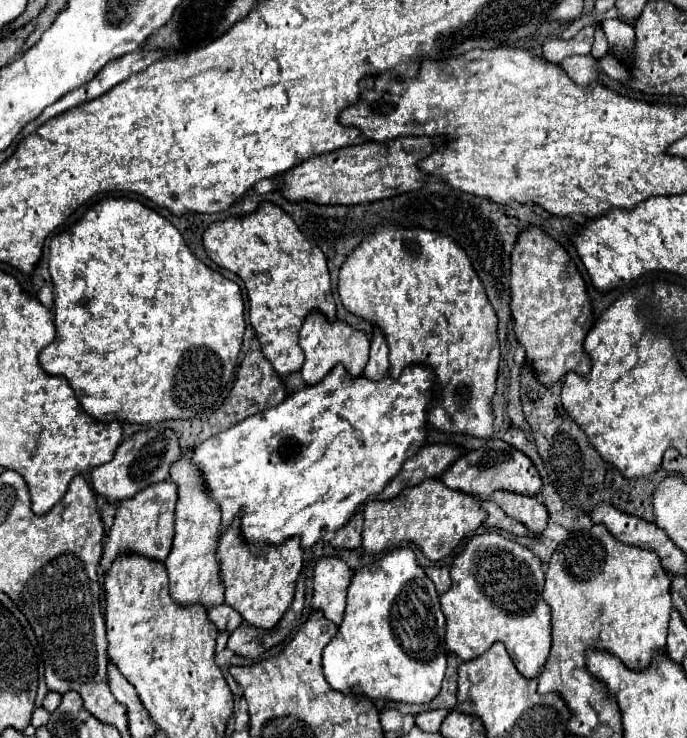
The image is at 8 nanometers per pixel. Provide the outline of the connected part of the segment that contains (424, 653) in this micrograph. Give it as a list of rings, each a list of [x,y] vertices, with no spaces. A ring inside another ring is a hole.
[[[408,547],[394,549],[378,559],[370,567],[362,567],[354,573],[348,587],[348,605],[344,621],[338,627],[336,637],[326,645],[322,655],[324,675],[330,687],[348,695],[362,695],[370,701],[396,701],[396,703],[430,703],[442,687],[446,673],[448,649],[444,643],[446,619],[440,611],[440,599],[434,583],[426,577],[418,565],[414,551]]]

